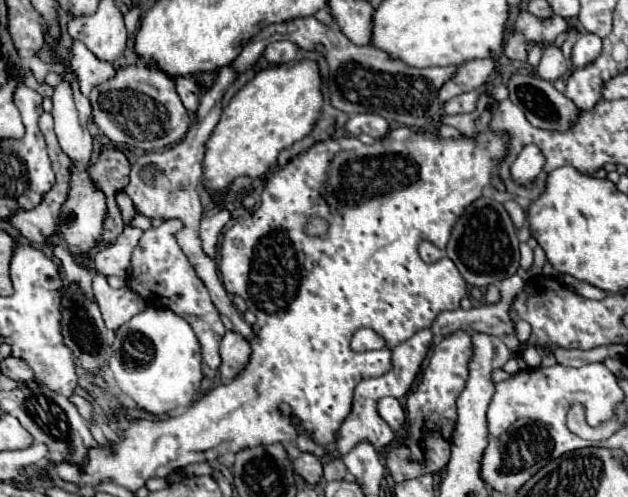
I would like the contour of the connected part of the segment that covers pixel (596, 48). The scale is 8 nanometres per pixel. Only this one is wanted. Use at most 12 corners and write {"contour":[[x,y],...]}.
{"contour":[[592,33],[580,35],[570,63],[584,67],[602,51],[602,41]]}

